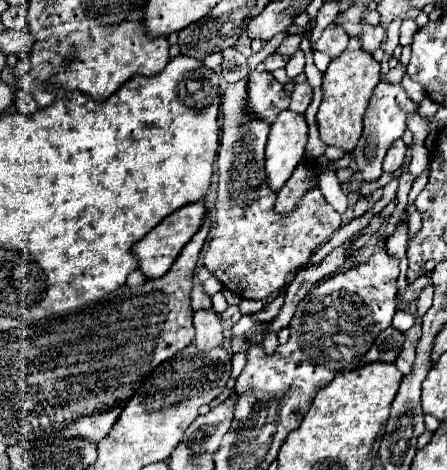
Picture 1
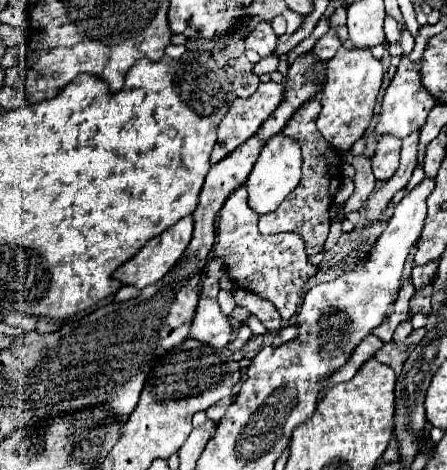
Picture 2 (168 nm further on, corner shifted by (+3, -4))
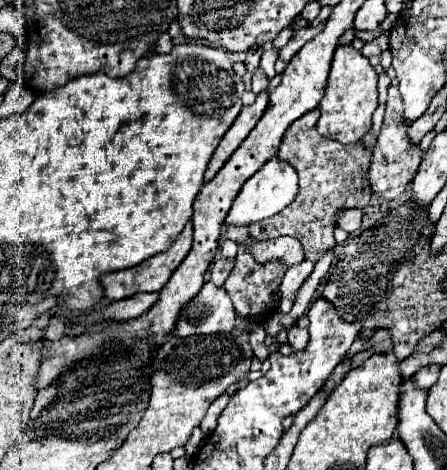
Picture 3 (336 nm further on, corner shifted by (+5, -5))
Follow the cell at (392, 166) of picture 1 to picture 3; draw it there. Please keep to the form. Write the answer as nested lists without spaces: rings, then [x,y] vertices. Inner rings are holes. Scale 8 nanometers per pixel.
[[[390,85],[388,99],[386,99],[384,123],[382,123],[376,147],[372,151],[372,161],[370,161],[370,169],[368,169],[368,179],[370,179],[372,191],[384,199],[398,199],[406,191],[406,185],[412,183],[412,179],[418,171],[418,165],[422,161],[422,153],[416,145],[410,143],[402,119],[404,119],[402,117],[402,99],[400,99],[398,87]]]

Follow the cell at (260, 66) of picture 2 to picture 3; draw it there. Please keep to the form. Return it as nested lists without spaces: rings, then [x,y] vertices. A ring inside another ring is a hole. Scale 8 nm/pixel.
[[[258,67],[256,71],[254,71],[254,75],[252,75],[252,91],[254,93],[258,93],[258,91],[264,91],[264,89],[268,89],[268,79],[266,79],[266,73],[262,71],[262,67]]]

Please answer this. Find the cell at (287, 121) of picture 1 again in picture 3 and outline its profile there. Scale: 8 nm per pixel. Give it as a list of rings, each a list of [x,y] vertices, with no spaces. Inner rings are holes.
[[[272,157],[270,161],[266,161],[240,189],[238,197],[234,199],[226,223],[230,225],[250,225],[256,221],[262,221],[266,217],[272,217],[276,213],[280,213],[284,207],[288,207],[298,195],[298,173],[296,169],[292,169],[290,163]]]

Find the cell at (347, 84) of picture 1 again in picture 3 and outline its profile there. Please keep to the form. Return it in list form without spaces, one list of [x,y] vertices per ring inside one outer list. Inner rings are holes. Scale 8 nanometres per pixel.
[[[352,45],[338,47],[332,59],[324,97],[320,101],[320,119],[316,123],[318,133],[326,139],[340,143],[360,141],[372,127],[372,113],[378,107],[378,73],[370,61]]]

